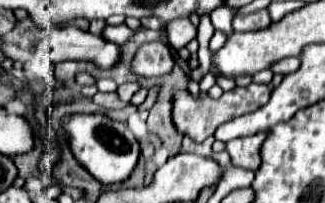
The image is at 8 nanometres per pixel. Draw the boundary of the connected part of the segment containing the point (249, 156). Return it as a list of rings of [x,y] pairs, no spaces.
[[[257,132],[253,136],[243,136],[243,138],[233,138],[225,144],[227,154],[231,156],[231,164],[247,170],[257,170],[259,168],[259,146],[263,144],[263,138],[267,132]]]

